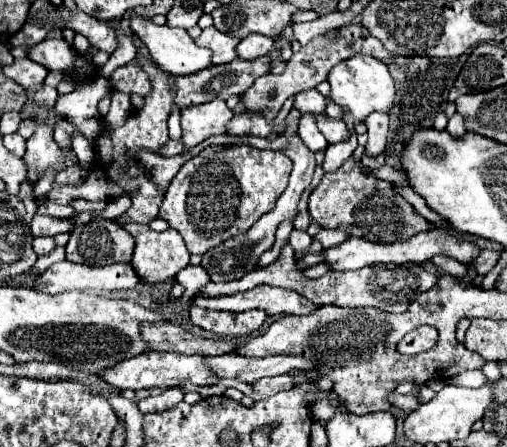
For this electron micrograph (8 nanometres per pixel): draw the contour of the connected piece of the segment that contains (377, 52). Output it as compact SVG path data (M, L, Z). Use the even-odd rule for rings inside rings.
M349 23L349 25L343 25L339 29L331 29L329 33L323 33L315 39L311 39L307 45L303 45L297 53L293 53L293 57L287 61L287 69L281 73L281 75L273 75L273 73L267 73L263 77L259 77L247 91L245 95L241 97L245 107L249 111L263 111L263 115L267 119L275 119L279 109L283 107L283 103L293 97L295 93L299 91L305 91L305 89L311 89L311 87L317 87L321 81L327 81L327 75L329 71L339 63L339 61L345 61L357 53L363 53L363 55L371 55L375 59L379 59L381 63L395 63L395 57L379 43L379 39L371 37L369 31L361 25L361 23Z

